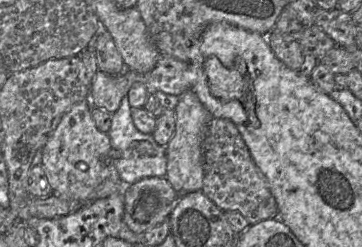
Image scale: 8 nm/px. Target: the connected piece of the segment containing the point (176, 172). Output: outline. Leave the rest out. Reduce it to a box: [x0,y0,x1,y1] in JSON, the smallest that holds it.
[166,89,213,195]

